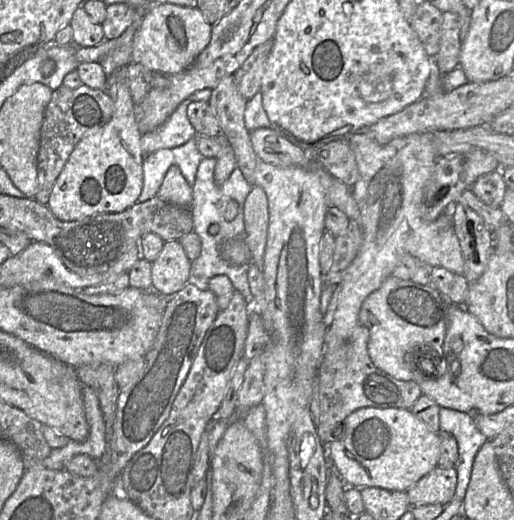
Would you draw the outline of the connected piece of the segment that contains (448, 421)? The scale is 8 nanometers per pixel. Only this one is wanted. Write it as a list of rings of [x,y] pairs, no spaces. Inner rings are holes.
[[[440,407],[439,421],[440,432],[453,435],[457,442],[457,485],[453,499],[463,501],[474,459],[488,439],[477,428],[472,414]]]

